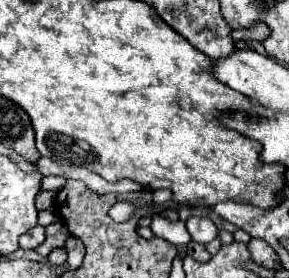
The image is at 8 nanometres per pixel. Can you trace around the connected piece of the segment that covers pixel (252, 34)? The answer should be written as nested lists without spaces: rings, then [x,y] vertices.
[[[256,22],[254,26],[244,28],[244,30],[234,30],[230,35],[236,42],[244,40],[244,42],[258,42],[258,44],[262,44],[270,36],[270,28],[264,22]]]

